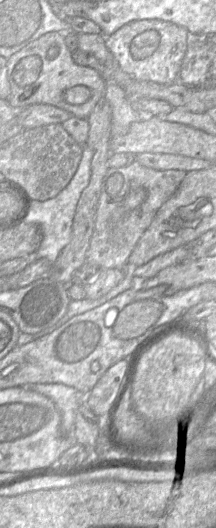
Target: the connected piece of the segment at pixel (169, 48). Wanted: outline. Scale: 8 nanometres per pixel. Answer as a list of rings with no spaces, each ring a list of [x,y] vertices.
[[[146,19],[125,24],[106,37],[105,45],[125,73],[143,81],[172,84],[178,80],[181,64],[191,38],[189,32],[177,24]]]

